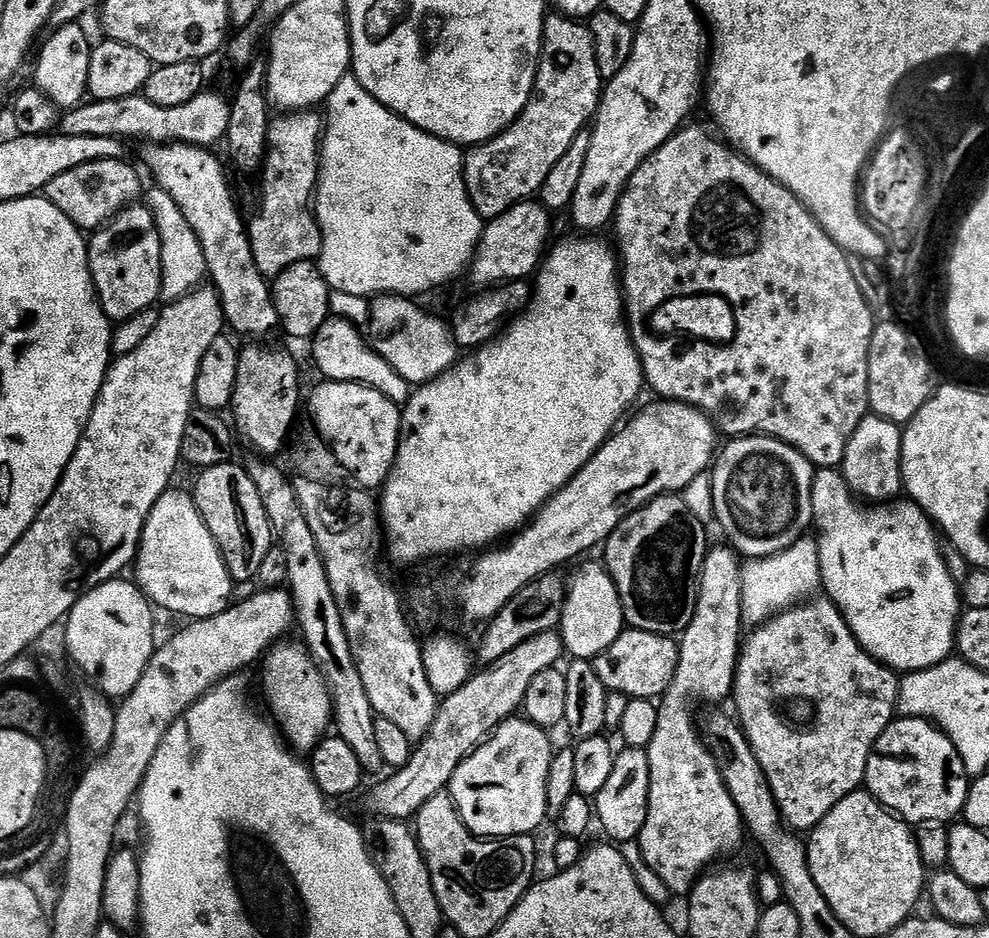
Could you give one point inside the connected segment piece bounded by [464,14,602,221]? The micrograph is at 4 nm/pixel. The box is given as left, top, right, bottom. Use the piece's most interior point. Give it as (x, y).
(511, 168)

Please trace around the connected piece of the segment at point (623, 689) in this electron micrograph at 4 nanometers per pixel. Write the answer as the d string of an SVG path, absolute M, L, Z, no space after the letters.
M628 628L621 632L618 639L603 654L596 657L594 663L598 678L602 678L609 693L621 692L624 698L655 701L663 697L674 682L679 656L680 646L673 637Z

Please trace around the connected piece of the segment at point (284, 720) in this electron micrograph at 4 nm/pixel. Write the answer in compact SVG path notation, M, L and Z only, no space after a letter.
M283 644L273 647L263 657L264 696L268 699L268 708L272 711L273 718L276 719L275 727L282 733L283 739L297 753L308 754L325 739L333 723L332 694L328 691L324 673L312 659L307 647L295 648L292 644Z

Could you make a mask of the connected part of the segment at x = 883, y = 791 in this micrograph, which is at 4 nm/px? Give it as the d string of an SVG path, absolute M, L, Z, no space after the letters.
M911 718L893 719L888 729L878 737L864 775L864 784L873 798L880 801L889 812L912 826L939 820L955 821L964 811L969 783L968 771L964 768L962 758L958 750L954 750L954 742L950 742L948 735L927 720Z

